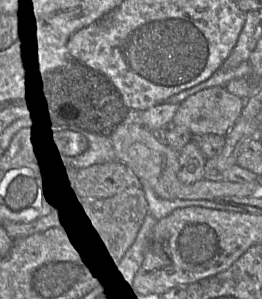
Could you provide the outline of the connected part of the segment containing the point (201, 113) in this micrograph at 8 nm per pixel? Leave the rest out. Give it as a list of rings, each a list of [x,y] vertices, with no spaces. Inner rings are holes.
[[[214,86],[190,96],[179,104],[174,126],[187,128],[194,136],[227,135],[240,118],[245,100],[225,87]]]

